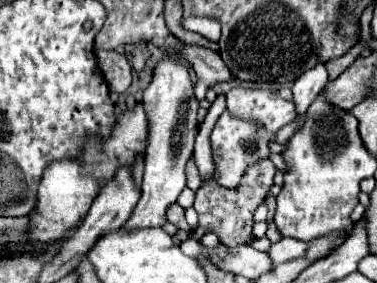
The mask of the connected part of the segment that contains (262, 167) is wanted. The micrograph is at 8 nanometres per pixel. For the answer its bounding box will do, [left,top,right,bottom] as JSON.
[193,159,275,249]

